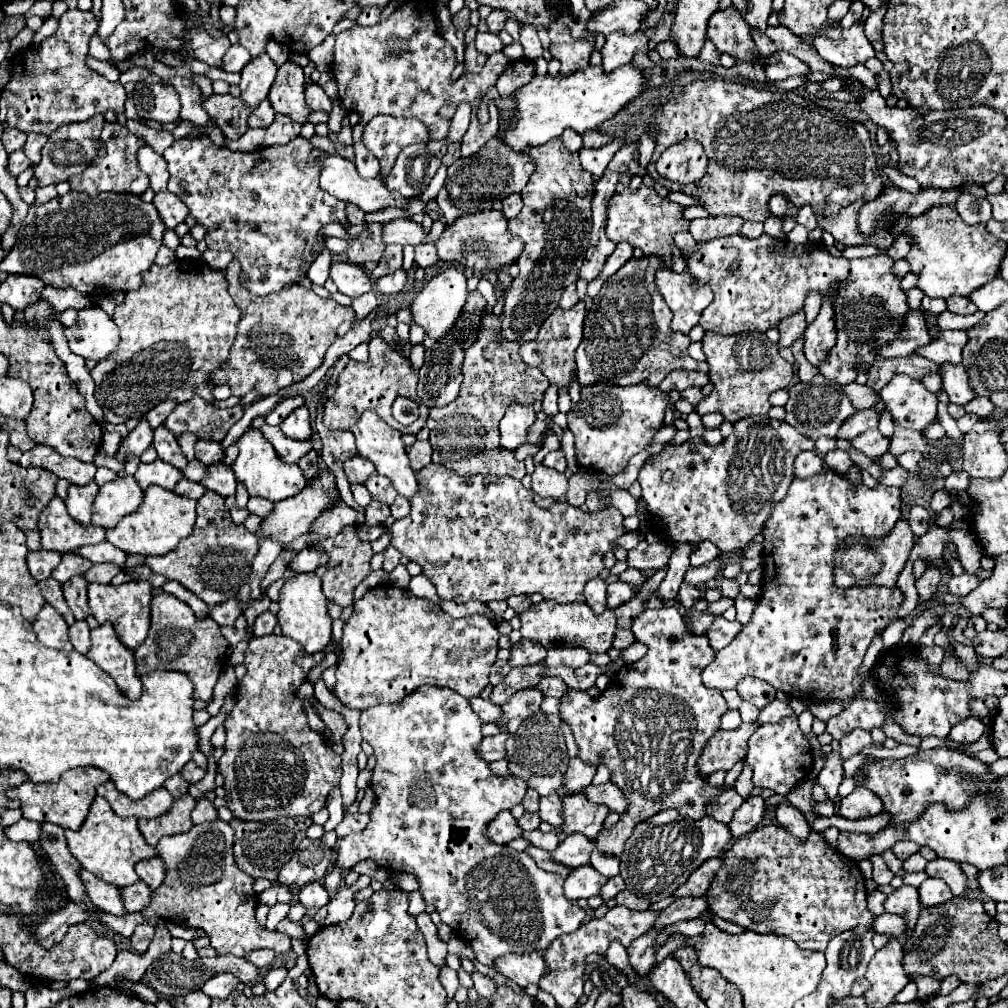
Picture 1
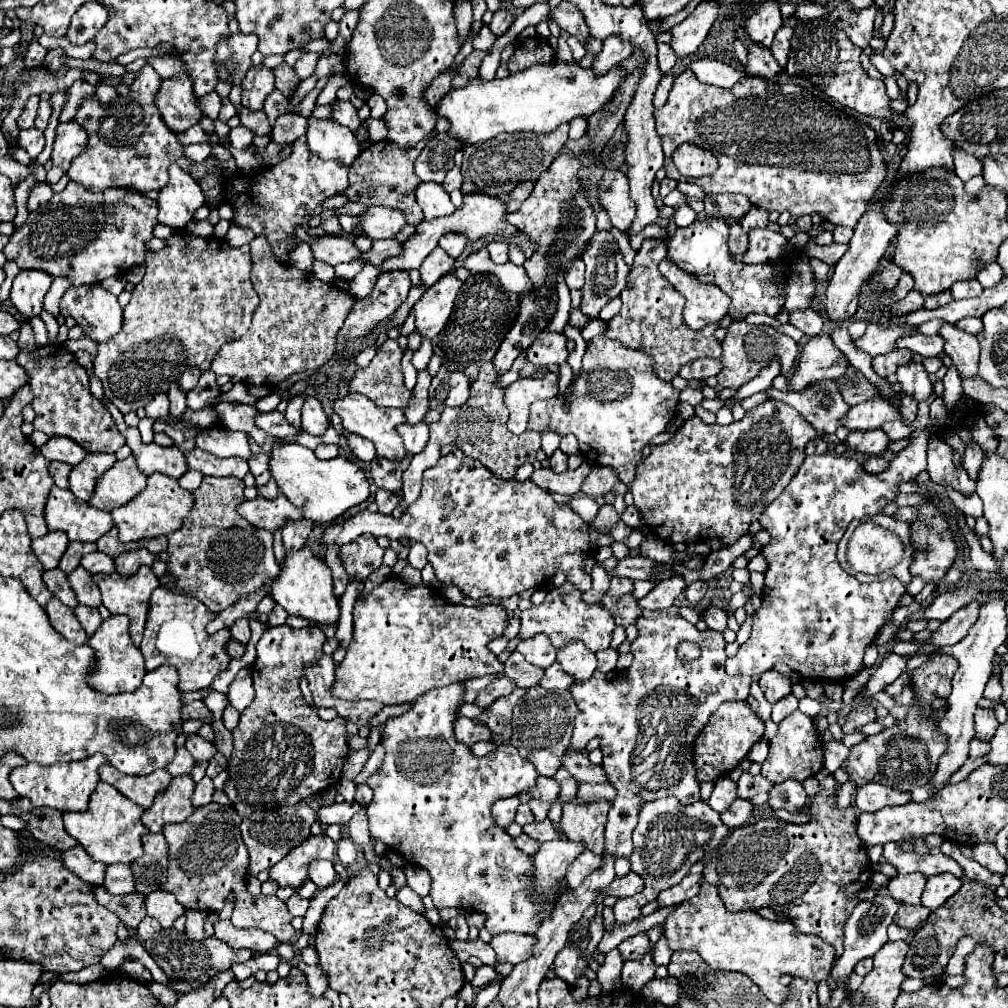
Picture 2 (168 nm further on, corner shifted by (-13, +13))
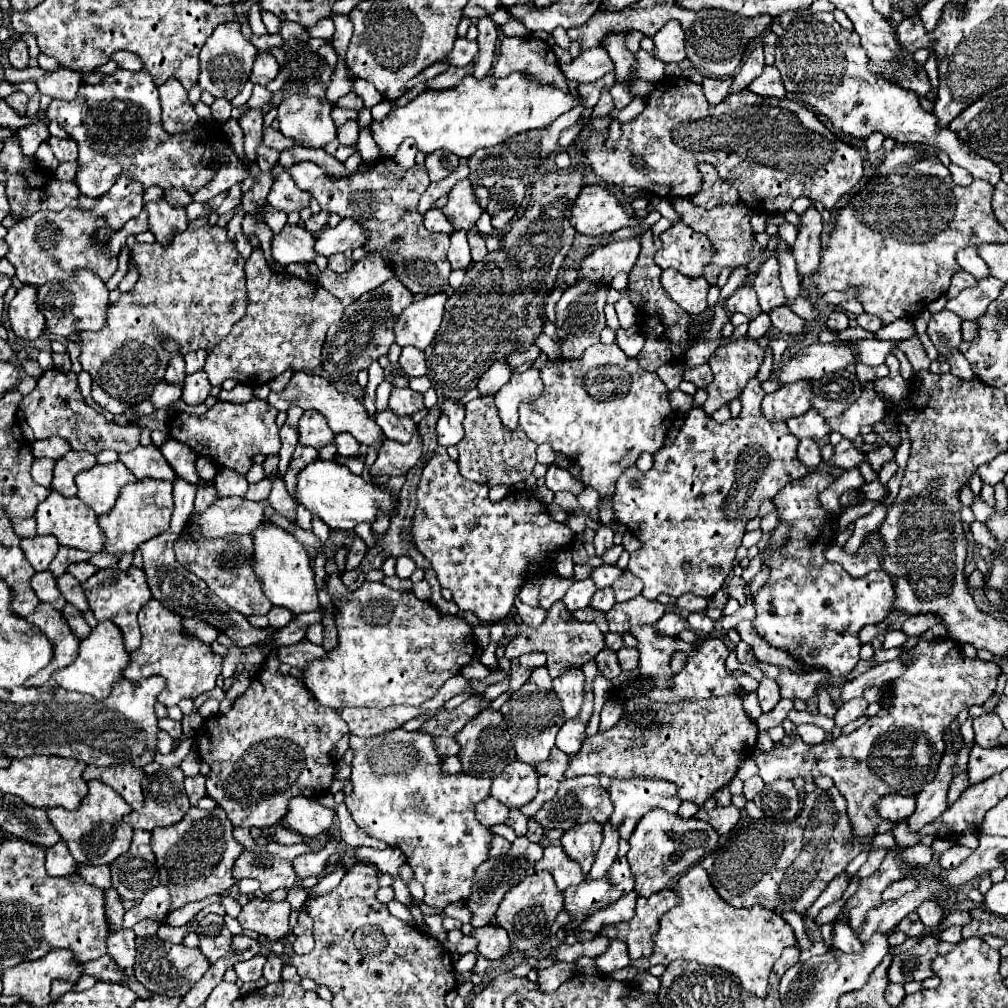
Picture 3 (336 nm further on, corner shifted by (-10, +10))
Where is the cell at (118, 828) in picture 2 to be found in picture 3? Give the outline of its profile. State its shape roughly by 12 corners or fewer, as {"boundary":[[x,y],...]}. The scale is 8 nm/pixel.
{"boundary":[[99,780],[75,812],[49,808],[79,864],[111,864],[131,846],[131,812]]}

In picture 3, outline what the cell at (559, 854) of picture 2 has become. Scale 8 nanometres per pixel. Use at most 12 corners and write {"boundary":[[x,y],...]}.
{"boundary":[[533,874],[499,902],[511,950],[539,948],[563,910],[551,874]]}

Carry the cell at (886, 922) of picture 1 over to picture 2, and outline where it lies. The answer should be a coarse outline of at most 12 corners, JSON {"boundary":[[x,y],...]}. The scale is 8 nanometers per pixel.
{"boundary":[[902,903],[894,923],[906,929],[918,929],[930,915],[922,905]]}

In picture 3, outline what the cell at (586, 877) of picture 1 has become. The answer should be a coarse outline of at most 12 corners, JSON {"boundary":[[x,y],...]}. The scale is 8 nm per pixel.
{"boundary":[[547,846],[535,872],[551,872],[559,890],[583,880],[561,846]]}

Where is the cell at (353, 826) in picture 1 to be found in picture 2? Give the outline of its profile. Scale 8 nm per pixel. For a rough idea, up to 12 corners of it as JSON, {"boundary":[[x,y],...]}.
{"boundary":[[332,803],[318,811],[318,821],[346,825],[368,805]]}

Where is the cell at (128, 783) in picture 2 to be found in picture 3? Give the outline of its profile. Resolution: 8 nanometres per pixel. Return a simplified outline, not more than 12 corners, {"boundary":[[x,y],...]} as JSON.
{"boundary":[[127,762],[87,766],[83,778],[111,786],[139,810],[143,804],[143,770]]}

